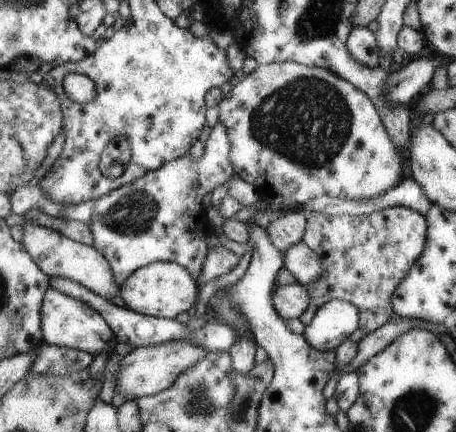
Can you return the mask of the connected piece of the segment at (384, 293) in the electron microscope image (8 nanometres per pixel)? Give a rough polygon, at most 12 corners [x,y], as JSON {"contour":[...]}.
{"contour":[[406,206],[308,213],[301,241],[323,272],[316,308],[360,311],[363,337],[392,317],[421,255],[425,217]]}

